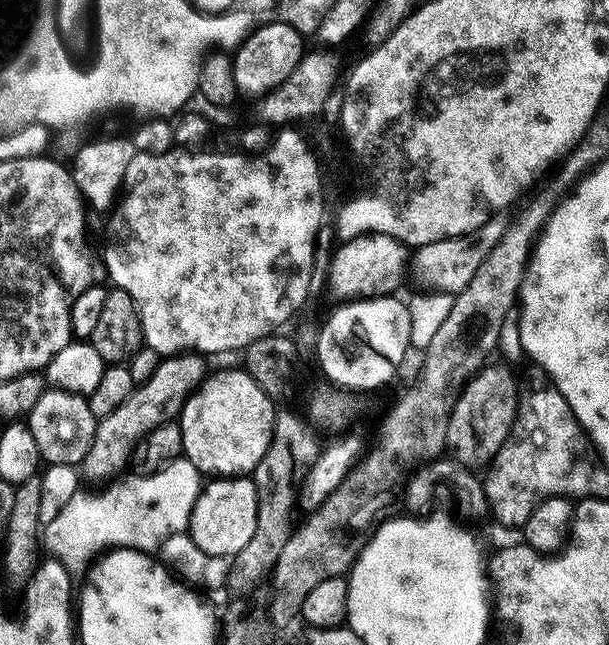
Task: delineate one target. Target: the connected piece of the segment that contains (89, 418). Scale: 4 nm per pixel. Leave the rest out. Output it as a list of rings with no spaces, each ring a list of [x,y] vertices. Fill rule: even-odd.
[[[47,389],[26,417],[26,423],[34,435],[41,459],[47,464],[81,465],[93,444],[98,418],[89,408],[88,401],[79,393],[61,389]]]

